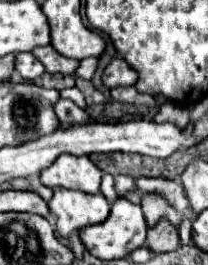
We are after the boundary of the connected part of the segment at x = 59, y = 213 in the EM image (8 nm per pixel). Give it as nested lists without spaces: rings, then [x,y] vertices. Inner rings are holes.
[[[54,189],[54,197],[48,203],[50,213],[56,217],[56,231],[60,237],[68,237],[72,231],[102,223],[108,213],[108,201],[102,193],[90,195],[74,189]]]

